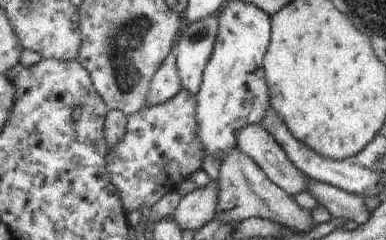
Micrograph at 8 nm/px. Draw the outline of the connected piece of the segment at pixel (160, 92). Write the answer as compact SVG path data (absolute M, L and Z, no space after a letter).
M174 51L165 59L162 67L153 77L147 106L163 104L176 97L183 89L182 78L179 74L178 58Z

